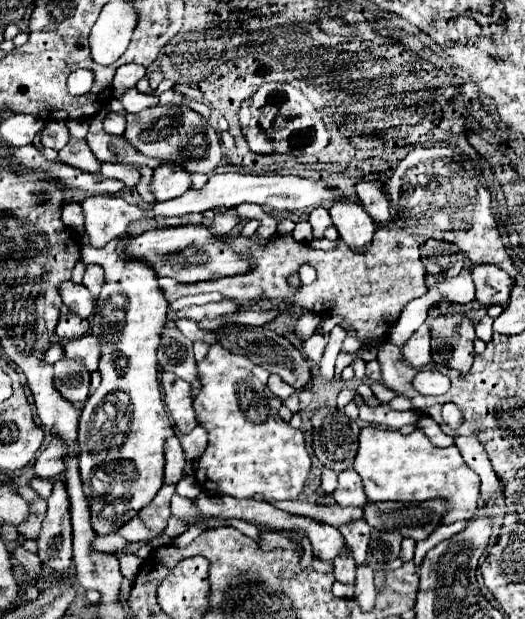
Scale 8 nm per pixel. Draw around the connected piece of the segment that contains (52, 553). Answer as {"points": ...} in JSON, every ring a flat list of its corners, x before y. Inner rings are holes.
{"points":[[56,479,48,497,48,515,38,539,38,555,44,567,64,571,72,563,72,521,68,513,68,493,64,481]]}

